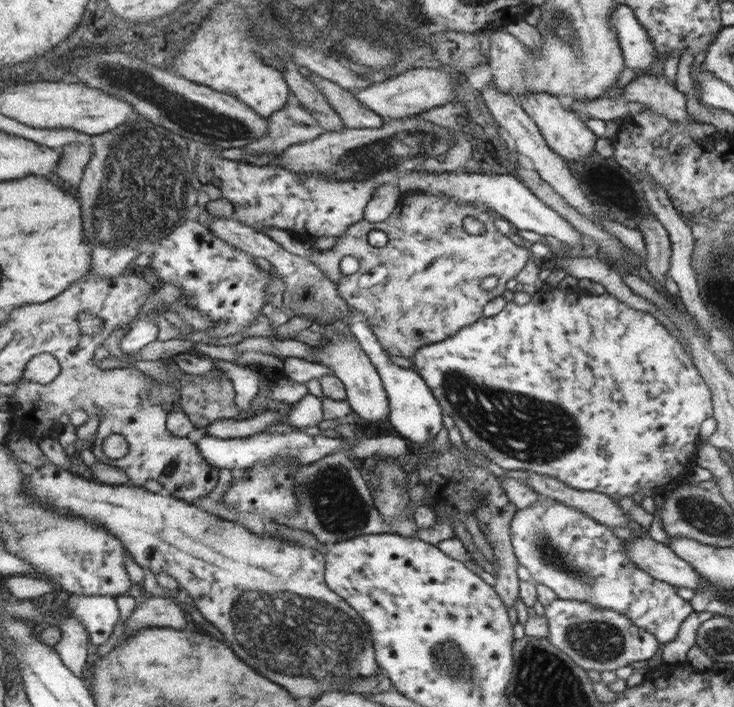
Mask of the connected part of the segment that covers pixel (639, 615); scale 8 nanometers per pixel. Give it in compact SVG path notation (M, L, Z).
M539 494L539 499L532 506L517 509L511 522L510 536L517 562L529 570L533 581L542 582L563 600L588 603L598 609L618 612L630 618L634 625L653 633L662 645L676 638L678 626L694 610L690 602L682 600L676 594L674 586L665 581L660 582L649 573L638 569L626 553L626 544L616 538L608 530L608 526L553 498Z

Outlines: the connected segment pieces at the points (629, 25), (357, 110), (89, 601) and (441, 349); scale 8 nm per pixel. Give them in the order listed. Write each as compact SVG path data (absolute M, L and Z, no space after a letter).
M616 5L609 18L618 35L626 67L650 70L658 62L658 53L649 39L647 30L635 19L634 11L626 5Z
M316 73L310 74L308 80L334 105L334 110L342 118L345 128L380 128L384 124L384 119L376 112L358 103L358 98L354 97L351 90L344 89Z
M70 596L65 608L68 614L81 620L91 634L92 646L106 644L116 632L120 618L120 604L110 596Z
M555 288L551 292L533 296L530 303L523 305L509 301L496 316L466 325L447 340L420 347L409 360L416 366L416 372L420 372L424 377L425 383L440 401L445 413L454 420L468 448L483 454L505 471L528 470L539 475L548 475L578 490L607 494L616 502L621 498L631 497L638 491L644 496L652 497L652 494L666 490L670 482L676 482L678 478L682 480L696 462L694 450L700 422L713 417L711 390L693 364L690 355L678 343L678 339L650 313L635 310L608 292L601 295L577 295L572 301L571 291Z

